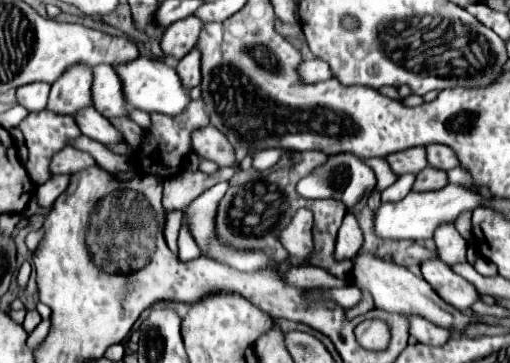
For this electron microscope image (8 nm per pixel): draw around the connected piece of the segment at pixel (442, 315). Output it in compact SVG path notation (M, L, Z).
M361 252L359 256L353 258L353 264L357 268L357 278L355 278L357 286L373 296L375 308L379 308L379 310L395 312L395 314L419 314L419 316L425 316L427 320L431 320L443 328L453 328L457 332L473 322L471 318L463 316L457 308L443 302L435 294L435 290L427 284L425 278L415 276L405 266L399 266L393 260L379 258L373 252Z

